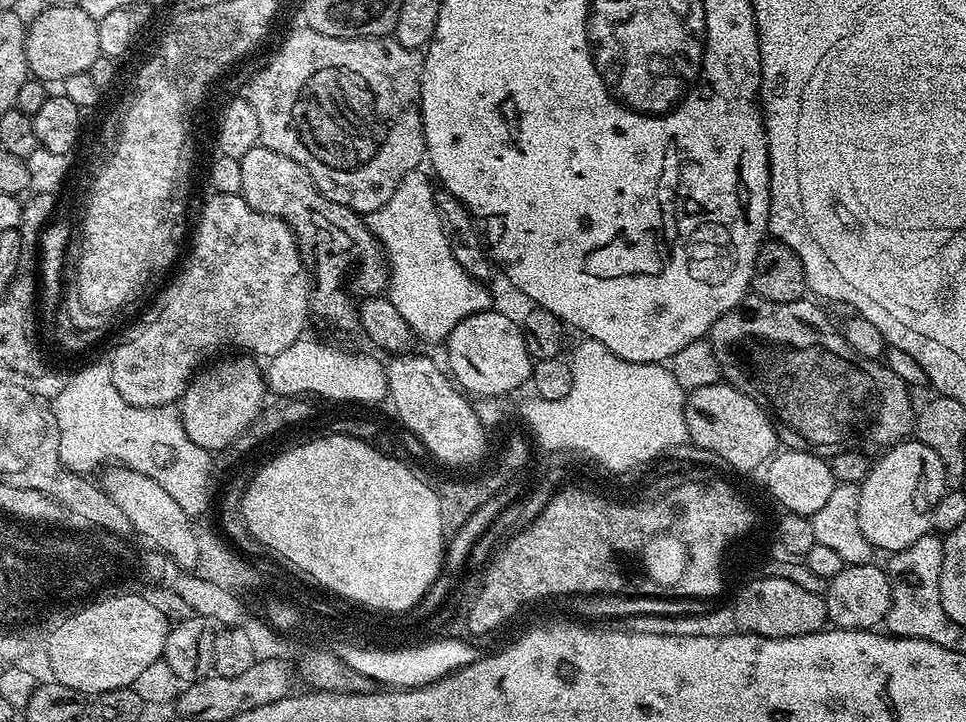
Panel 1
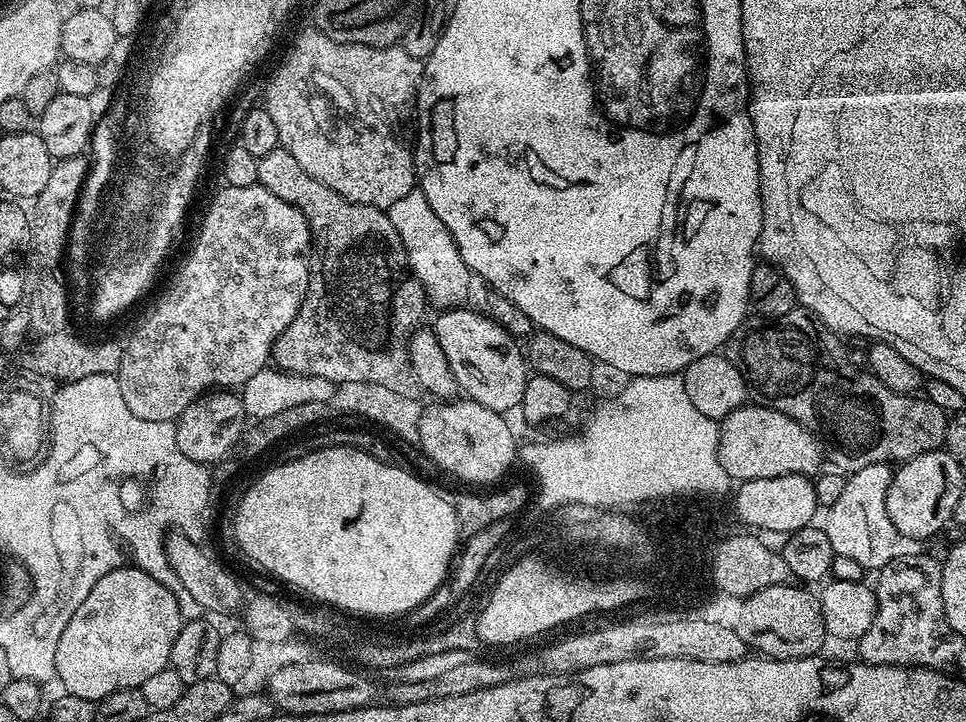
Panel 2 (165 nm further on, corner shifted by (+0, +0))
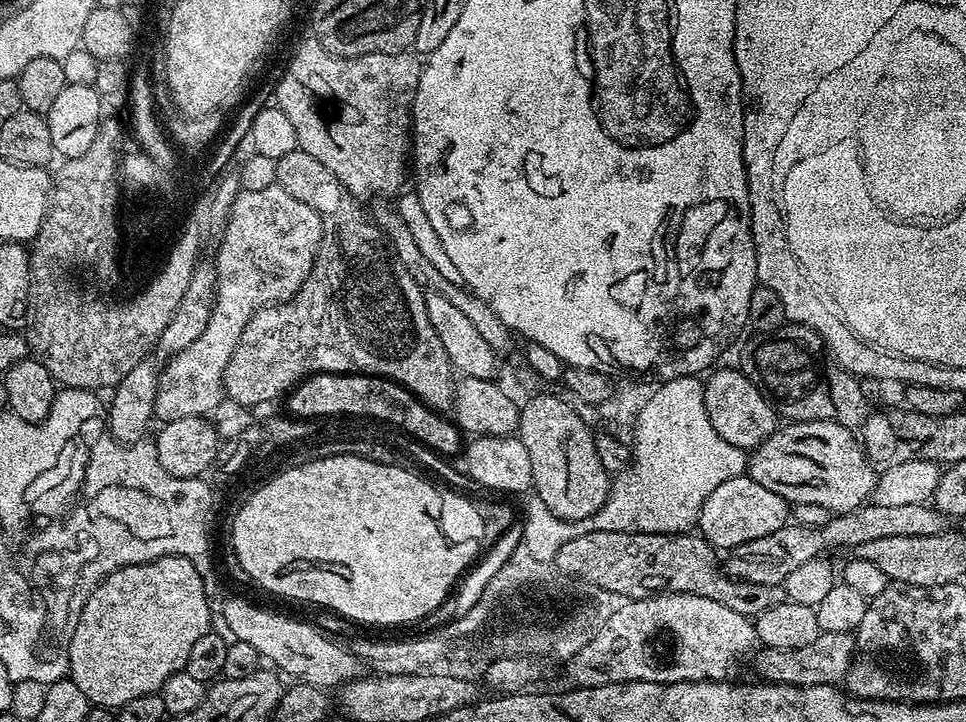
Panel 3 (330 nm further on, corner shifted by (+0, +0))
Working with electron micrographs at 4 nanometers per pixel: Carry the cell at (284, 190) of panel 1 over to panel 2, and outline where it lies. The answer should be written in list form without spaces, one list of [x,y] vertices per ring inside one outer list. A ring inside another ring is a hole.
[[[282,147],[259,157],[258,182],[270,190],[270,194],[278,194],[282,202],[290,202],[290,206],[302,213],[312,232],[314,249],[304,301],[294,322],[290,322],[274,342],[271,363],[280,371],[292,372],[295,376],[326,378],[334,386],[346,382],[372,382],[395,393],[419,397],[422,389],[410,362],[408,343],[412,333],[421,327],[426,297],[424,288],[408,266],[402,238],[398,238],[398,230],[394,230],[394,222],[390,222],[387,211],[342,198],[342,194],[318,182],[318,178],[310,178]]]

